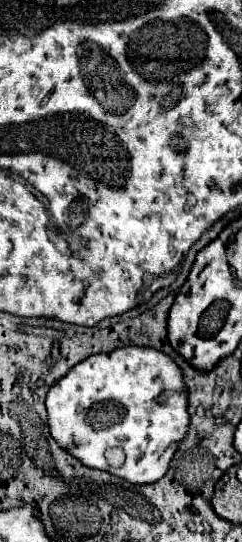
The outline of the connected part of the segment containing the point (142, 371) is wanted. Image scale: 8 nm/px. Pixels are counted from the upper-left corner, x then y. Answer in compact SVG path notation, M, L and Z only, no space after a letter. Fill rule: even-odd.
M148 346L116 348L108 354L94 354L82 360L66 376L62 376L62 380L50 386L44 404L48 410L50 436L60 448L78 458L84 466L106 470L132 484L150 484L160 480L166 474L170 460L190 426L188 390L180 368L170 356ZM114 446L120 446L126 454L126 460L120 468L112 468L104 458L104 452Z

